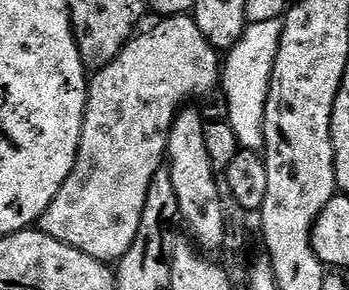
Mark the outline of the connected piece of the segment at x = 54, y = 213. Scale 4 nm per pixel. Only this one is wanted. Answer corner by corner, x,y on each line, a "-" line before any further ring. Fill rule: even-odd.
192,16
162,17
156,23
158,25
151,26
146,33
138,32
130,37
128,43
122,47
119,55
110,65
96,70
89,77
89,98
85,104
83,131
79,139
75,167
71,167
71,175
67,175
63,187
59,187
59,195
55,195
55,199
51,199
51,207
47,207
47,211
41,216
39,222
40,229
47,235
51,235
51,239
59,239
59,243
67,243
67,247
75,247
75,251
83,251
83,255
91,255
91,259
99,259
106,263
120,261
123,255
127,255
127,251
131,251
131,243
135,243
135,235
139,235
139,219
143,219
143,203
147,203
147,191
151,187
153,176
162,172
163,162
166,160
165,148
169,142
169,132
173,120
186,103
192,102
189,100
193,96
201,97
204,93
211,92
212,89
214,92
221,79
222,54
214,49
211,43
207,43
203,31
199,31

